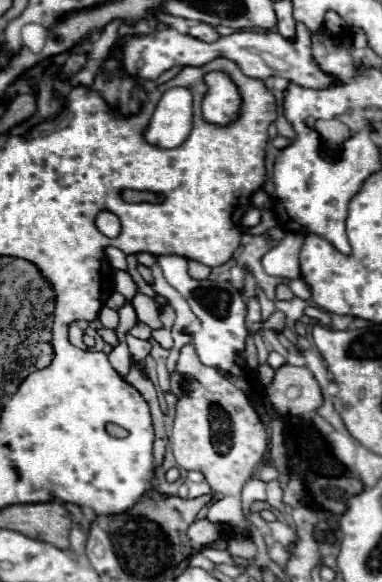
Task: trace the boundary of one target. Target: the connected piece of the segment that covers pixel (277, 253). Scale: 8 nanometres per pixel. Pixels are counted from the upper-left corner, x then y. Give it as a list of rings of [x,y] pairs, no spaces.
[[[288,232],[284,240],[280,240],[266,256],[264,256],[264,270],[278,278],[300,278],[300,264],[298,254],[302,248],[304,236],[296,232]]]

